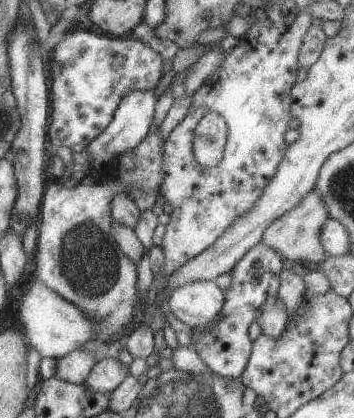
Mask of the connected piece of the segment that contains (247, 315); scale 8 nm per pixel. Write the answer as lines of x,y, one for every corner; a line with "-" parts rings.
259,242
255,246
252,246
239,259
236,266
233,266
233,268
229,270
231,277
229,288
223,292
223,306
221,306
221,310
219,310
219,314
217,314
217,317
215,318
215,324
213,324
213,327
210,326
209,331
206,333
201,333
201,330
205,328
207,324
205,324
202,328
193,328
194,330
191,330
188,345
190,348
195,350
197,356
214,374
230,379
238,380
240,378
241,372
245,368
245,364
247,364
251,350
252,341
247,335
247,327
251,324
251,322
253,322
257,308
265,302
265,299
269,298
269,296
276,296
278,286
280,285
280,274
282,268
283,259
281,256
279,256
279,254
275,254
275,252
273,252
273,248
265,248
265,244
261,244

